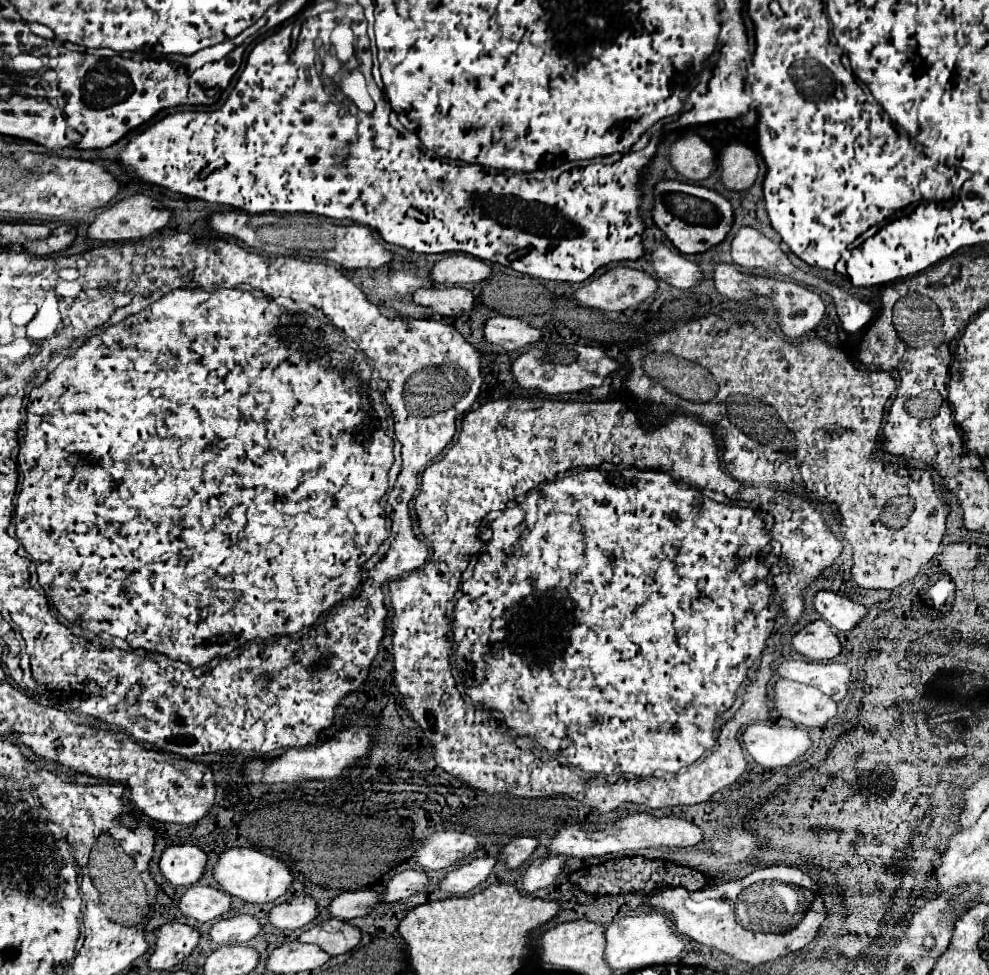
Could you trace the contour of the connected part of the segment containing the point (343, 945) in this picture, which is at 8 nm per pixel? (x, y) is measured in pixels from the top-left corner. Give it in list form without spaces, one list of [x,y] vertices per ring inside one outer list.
[[[342,919],[322,921],[300,935],[302,943],[316,943],[324,947],[324,951],[328,951],[328,955],[332,957],[350,953],[360,943],[360,939],[362,939],[360,929]]]

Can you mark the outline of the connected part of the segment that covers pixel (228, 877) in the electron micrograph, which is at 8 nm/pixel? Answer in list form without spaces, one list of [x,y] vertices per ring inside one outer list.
[[[240,847],[240,849],[226,849],[220,855],[220,859],[214,867],[214,879],[232,897],[238,897],[238,899],[248,901],[248,903],[272,903],[288,891],[288,887],[294,881],[294,875],[276,857],[266,855],[262,851],[256,851],[256,849]]]

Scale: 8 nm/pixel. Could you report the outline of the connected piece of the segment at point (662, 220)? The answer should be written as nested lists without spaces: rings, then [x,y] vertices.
[[[660,181],[656,185],[656,205],[652,219],[678,251],[704,253],[726,239],[734,223],[734,209],[724,195],[712,189],[682,181]]]

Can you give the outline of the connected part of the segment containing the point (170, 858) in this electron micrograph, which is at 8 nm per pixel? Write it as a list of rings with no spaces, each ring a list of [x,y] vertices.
[[[174,845],[162,853],[160,871],[172,885],[194,885],[206,869],[208,855],[196,845]]]

